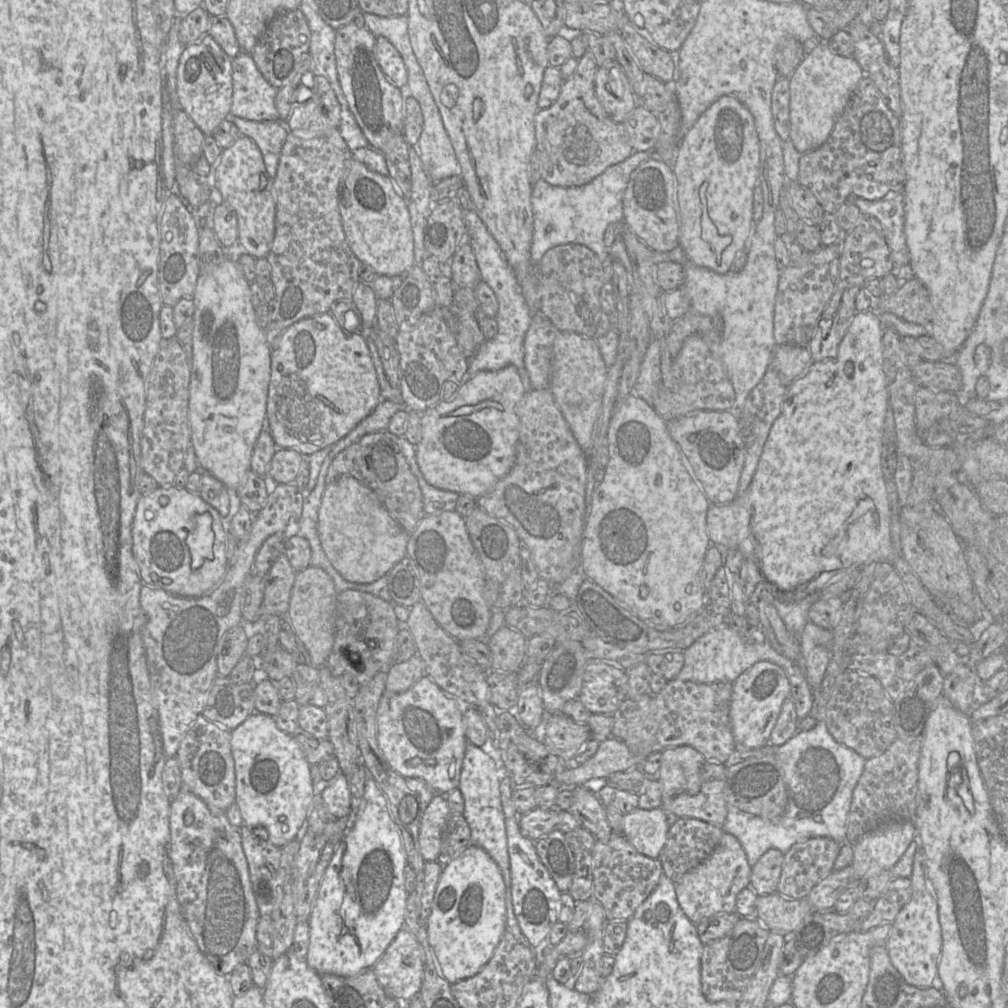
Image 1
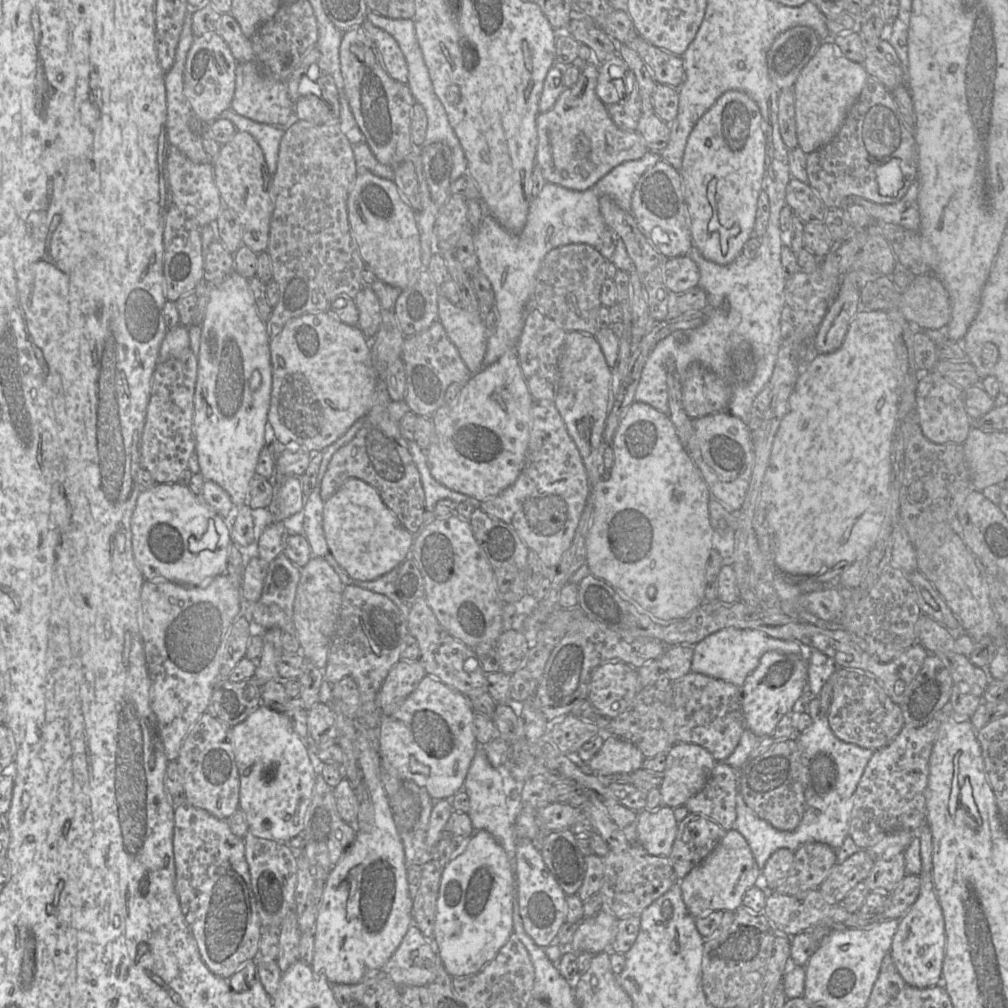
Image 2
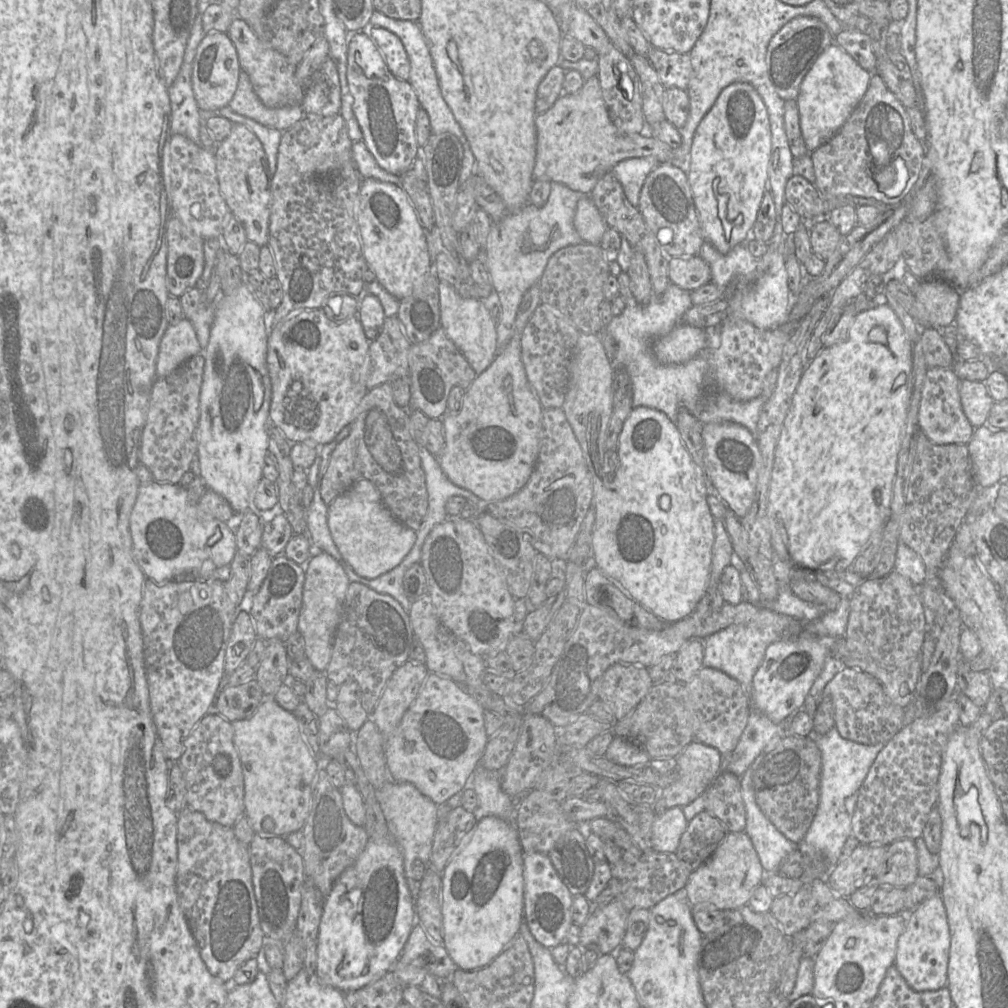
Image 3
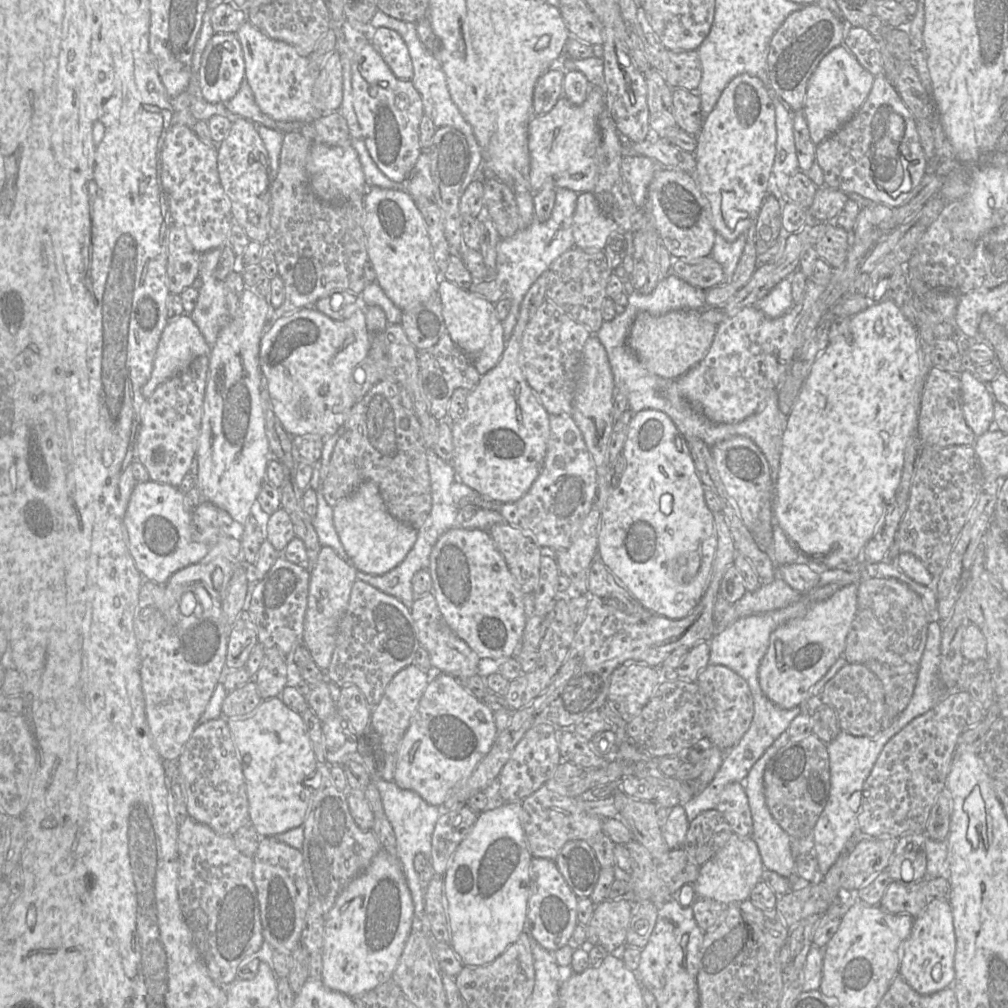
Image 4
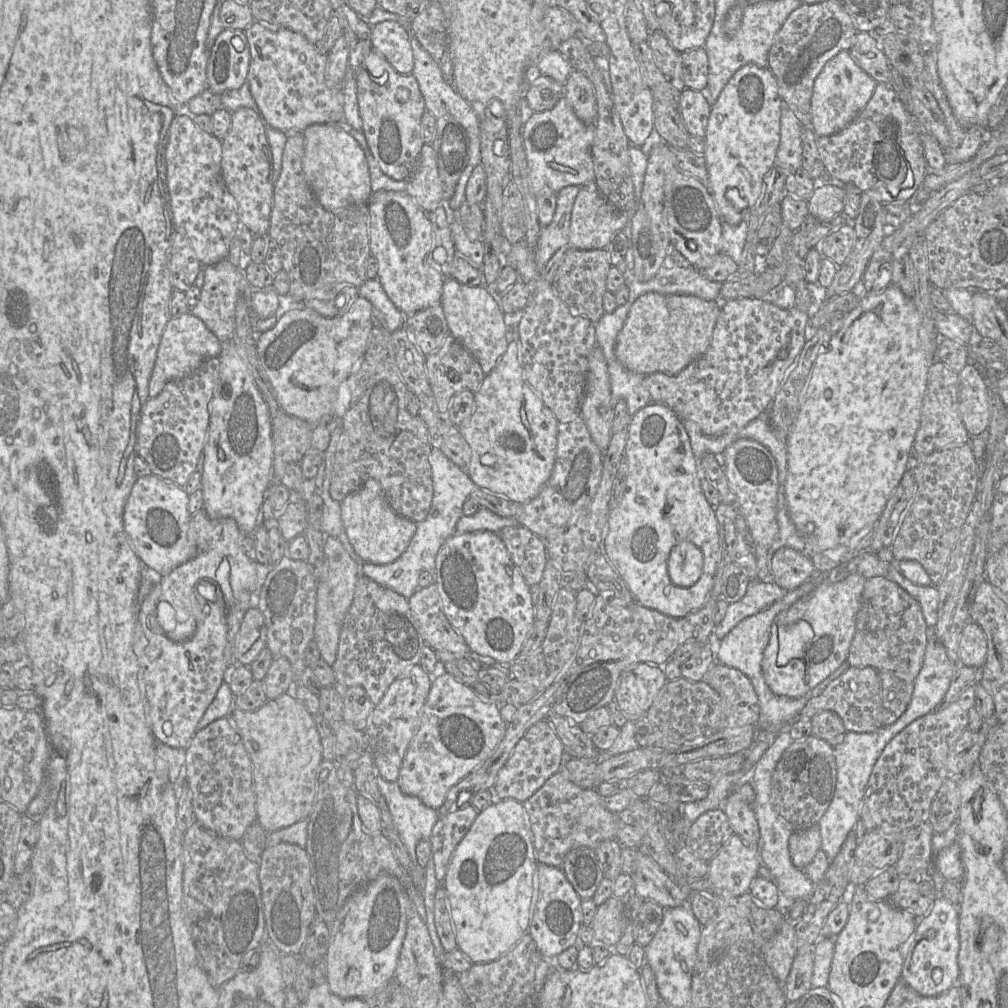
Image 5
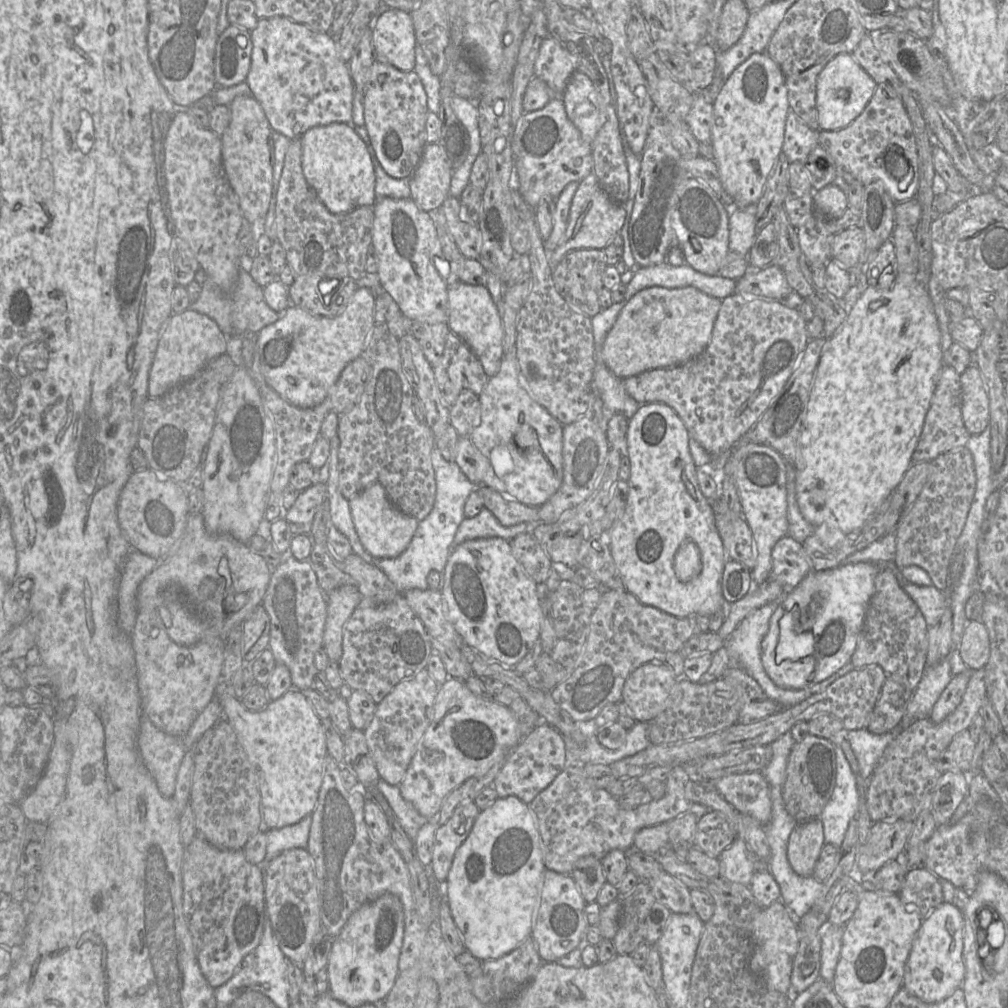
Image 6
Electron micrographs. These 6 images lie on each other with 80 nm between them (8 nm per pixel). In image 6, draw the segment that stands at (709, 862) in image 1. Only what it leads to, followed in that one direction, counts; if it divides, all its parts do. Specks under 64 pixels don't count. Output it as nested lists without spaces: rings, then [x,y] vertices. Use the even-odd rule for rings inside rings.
[[[736,837],[718,856],[720,872],[717,877],[749,885],[755,872],[753,861],[756,857],[745,841]]]

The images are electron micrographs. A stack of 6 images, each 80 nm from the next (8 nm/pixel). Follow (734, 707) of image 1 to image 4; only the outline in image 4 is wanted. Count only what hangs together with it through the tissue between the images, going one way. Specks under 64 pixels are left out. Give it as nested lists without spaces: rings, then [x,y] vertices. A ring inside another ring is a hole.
[[[858,584],[842,586],[828,599],[814,603],[805,616],[781,624],[770,634],[758,679],[762,692],[771,702],[782,709],[803,705],[811,687],[843,656],[857,611],[857,595]]]

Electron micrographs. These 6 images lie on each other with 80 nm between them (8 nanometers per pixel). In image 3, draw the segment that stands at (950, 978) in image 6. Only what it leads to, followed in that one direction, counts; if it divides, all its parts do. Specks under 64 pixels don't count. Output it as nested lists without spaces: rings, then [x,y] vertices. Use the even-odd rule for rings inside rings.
[[[938,893],[908,913],[906,926],[897,941],[895,967],[910,988],[915,991],[935,991],[947,985],[950,943],[947,913]]]

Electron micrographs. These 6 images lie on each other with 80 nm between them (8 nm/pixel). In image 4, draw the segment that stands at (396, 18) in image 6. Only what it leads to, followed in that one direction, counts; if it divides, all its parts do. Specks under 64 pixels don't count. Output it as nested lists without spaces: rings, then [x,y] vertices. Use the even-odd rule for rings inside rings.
[[[386,27],[373,29],[370,42],[397,78],[412,80],[414,74],[412,59],[404,39],[397,31]]]

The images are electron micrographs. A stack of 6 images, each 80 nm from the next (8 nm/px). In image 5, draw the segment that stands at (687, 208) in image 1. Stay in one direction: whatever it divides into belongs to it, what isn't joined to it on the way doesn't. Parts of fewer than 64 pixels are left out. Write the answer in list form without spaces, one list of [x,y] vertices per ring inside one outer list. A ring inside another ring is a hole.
[[[747,64],[734,73],[712,105],[704,137],[704,158],[709,174],[707,187],[723,222],[738,225],[744,219],[750,219],[750,213],[762,193],[764,178],[775,165],[780,143],[781,102],[778,83],[770,69]]]

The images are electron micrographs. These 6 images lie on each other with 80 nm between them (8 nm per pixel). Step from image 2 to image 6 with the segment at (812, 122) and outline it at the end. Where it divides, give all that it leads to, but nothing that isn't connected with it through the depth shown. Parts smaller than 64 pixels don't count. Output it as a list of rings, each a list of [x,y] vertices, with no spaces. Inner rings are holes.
[[[842,52],[834,56],[816,79],[816,108],[821,130],[838,130],[848,126],[866,107],[877,83],[857,63],[852,53]]]

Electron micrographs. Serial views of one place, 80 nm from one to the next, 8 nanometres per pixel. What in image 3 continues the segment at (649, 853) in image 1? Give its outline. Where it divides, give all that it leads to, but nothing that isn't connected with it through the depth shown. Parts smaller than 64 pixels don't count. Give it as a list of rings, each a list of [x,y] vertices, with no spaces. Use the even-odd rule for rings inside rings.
[[[672,807],[655,818],[652,824],[651,844],[657,852],[675,853],[687,828],[683,807]]]

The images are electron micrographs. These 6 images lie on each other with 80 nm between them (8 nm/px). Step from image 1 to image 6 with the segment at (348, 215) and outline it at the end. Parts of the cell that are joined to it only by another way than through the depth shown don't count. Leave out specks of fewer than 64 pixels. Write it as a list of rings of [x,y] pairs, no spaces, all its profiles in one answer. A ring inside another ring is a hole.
[[[376,199],[372,247],[378,257],[378,277],[381,288],[389,293],[400,311],[412,321],[428,324],[448,323],[448,284],[434,266],[434,258],[444,256],[434,222],[412,199]]]

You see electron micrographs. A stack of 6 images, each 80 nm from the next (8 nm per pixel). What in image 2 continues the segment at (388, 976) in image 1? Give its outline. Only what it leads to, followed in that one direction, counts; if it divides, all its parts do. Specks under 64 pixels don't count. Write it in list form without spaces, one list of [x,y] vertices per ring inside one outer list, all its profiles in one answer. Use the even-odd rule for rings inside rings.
[[[411,924],[402,942],[381,970],[403,988],[427,986],[440,966],[443,963],[438,955],[436,941],[428,940],[415,924]]]

